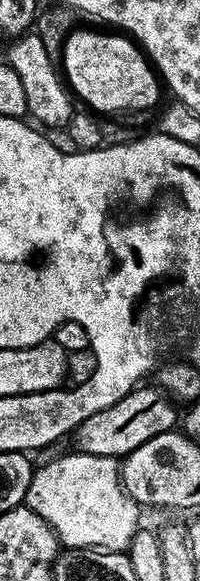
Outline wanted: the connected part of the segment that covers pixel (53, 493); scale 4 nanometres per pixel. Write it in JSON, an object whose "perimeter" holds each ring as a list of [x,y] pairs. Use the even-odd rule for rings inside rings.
{"perimeter":[[[71,451],[65,457],[56,457],[44,466],[37,468],[30,479],[30,487],[24,496],[24,504],[42,515],[56,536],[60,538],[61,546],[70,549],[111,549],[113,551],[127,550],[134,539],[136,530],[141,528],[141,506],[138,505],[124,489],[120,481],[121,462],[114,457],[90,455],[79,451]]]}

